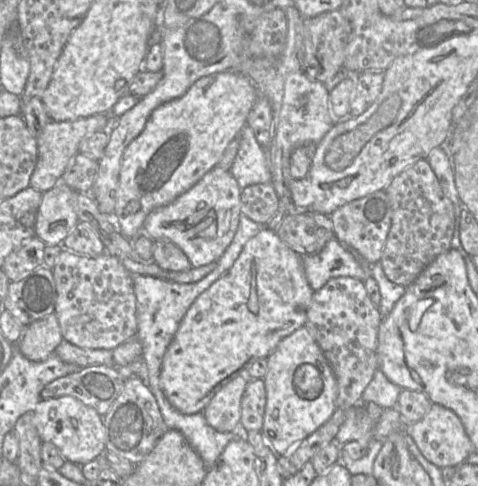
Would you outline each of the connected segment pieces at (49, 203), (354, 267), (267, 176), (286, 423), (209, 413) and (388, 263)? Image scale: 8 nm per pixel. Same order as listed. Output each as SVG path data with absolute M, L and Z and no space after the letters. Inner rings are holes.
M60 181L42 195L36 212L35 235L46 245L62 245L79 222L73 207L73 190Z
M332 238L316 254L304 255L302 264L311 288L322 288L331 278L340 276L353 277L364 281L369 275L369 266L351 249Z
M246 124L239 133L237 155L230 168L240 188L270 183L272 175L268 163L268 154L257 141L253 129Z
M306 325L283 338L267 357L268 369L263 377L266 390L266 406L262 435L278 456L288 454L298 443L322 426L336 410L338 385L334 372L323 351Z
M245 374L236 376L216 392L204 408L207 423L218 432L239 431L241 400L249 380Z
M426 159L397 175L385 192L391 204L392 219L379 262L390 281L407 287L434 258L451 248L454 208Z

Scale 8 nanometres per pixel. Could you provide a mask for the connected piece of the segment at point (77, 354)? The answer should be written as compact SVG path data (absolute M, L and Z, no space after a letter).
M64 338L56 347L55 354L64 362L81 368L93 365L112 365L113 350L81 348Z

